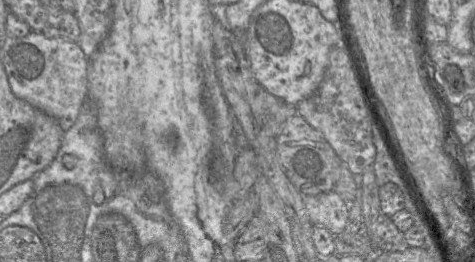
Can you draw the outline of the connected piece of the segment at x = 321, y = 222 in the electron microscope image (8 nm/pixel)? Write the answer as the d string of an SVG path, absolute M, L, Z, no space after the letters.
M335 192L303 196L313 225L326 228L334 236L341 234L349 218L349 204Z

